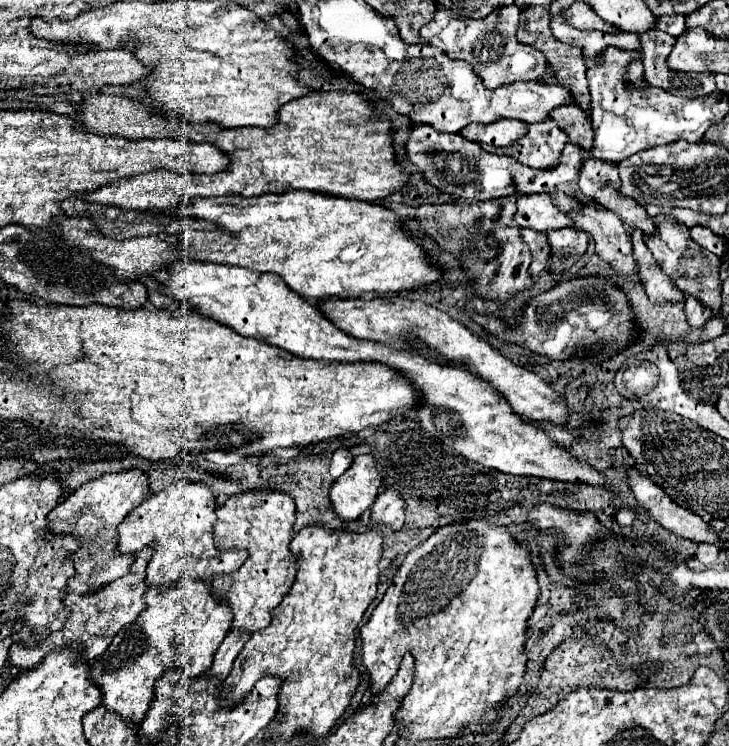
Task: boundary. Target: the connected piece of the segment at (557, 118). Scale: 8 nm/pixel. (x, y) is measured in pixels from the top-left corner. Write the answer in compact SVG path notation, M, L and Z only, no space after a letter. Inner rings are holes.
M574 104L558 106L554 108L554 112L550 112L550 118L558 124L562 132L568 134L570 144L576 144L586 150L592 148L592 124L580 108L576 108Z

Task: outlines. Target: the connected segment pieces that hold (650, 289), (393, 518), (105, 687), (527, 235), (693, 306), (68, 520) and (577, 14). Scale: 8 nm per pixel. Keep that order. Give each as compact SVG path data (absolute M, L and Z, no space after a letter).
M632 232L632 244L634 244L634 260L638 260L638 276L642 276L644 288L654 302L664 300L682 300L682 292L674 288L672 280L662 272L658 262L654 260L652 252L646 248L642 240L642 232Z
M386 488L374 502L372 522L384 522L386 526L400 530L404 526L404 508L406 500L392 488Z
M188 576L182 578L176 586L168 588L148 588L144 594L146 610L132 622L126 624L112 640L108 650L96 658L96 664L92 664L92 680L102 690L102 704L126 720L132 720L140 724L148 712L148 706L154 698L154 682L170 668L170 666L182 666L184 662L190 662L190 670L186 672L188 678L194 678L196 674L204 674L210 664L212 656L218 650L218 644L222 644L224 636L230 630L230 606L218 600L212 594L212 584L208 580L190 580Z
M524 228L522 230L522 238L530 246L530 250L532 250L530 274L538 276L548 266L548 260L550 260L550 244L546 240L546 234L544 232L534 232L530 228Z
M686 298L686 316L688 316L688 324L692 328L702 328L702 324L712 316L710 308L706 308L704 304L698 304L698 300L694 298Z
M134 468L116 474L104 474L92 482L86 482L48 514L50 530L54 534L72 534L80 540L80 550L72 556L76 576L68 581L69 593L88 594L130 572L134 556L120 556L120 552L114 552L114 544L118 542L118 524L126 518L126 512L142 504L148 494L148 476Z
M576 2L572 8L568 8L564 12L564 18L574 24L574 28L580 30L602 30L602 32L618 32L618 28L614 28L612 24L604 22L590 6L586 6L584 2Z

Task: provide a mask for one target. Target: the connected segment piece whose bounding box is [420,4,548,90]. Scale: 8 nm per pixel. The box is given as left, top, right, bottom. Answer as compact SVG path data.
M438 6L436 18L420 30L420 36L442 50L446 56L454 60L466 60L472 64L474 72L482 78L486 88L494 90L504 84L512 84L518 80L540 80L542 74L548 70L548 62L542 52L534 50L532 46L516 42L516 22L518 22L518 6L504 6L492 12L484 20L470 20L458 18L452 10L444 10Z

